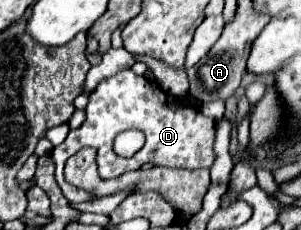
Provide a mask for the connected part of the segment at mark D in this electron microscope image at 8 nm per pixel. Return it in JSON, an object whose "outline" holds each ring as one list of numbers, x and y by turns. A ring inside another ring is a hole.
{"outline":[[130,68,122,70,98,84,94,94,90,96,88,108,86,108,86,120,78,130,70,130,68,138,52,150,52,158,56,162,56,182,62,188,64,196,70,202,88,202,94,196,88,190,76,188,68,184,62,176,64,164,70,158,70,154,76,154,84,146,94,146,98,150,98,174,100,178,118,178,124,172,138,170,148,162,160,164,160,166,174,166,174,168,210,168,214,162,214,134,216,134,216,122,208,116,204,116,198,108,192,104,168,96,160,86,152,84,150,80,136,76],[176,104,176,106,174,106],[136,128,144,132,146,144,136,156,132,158,120,158,112,150,112,140,116,134]]}

